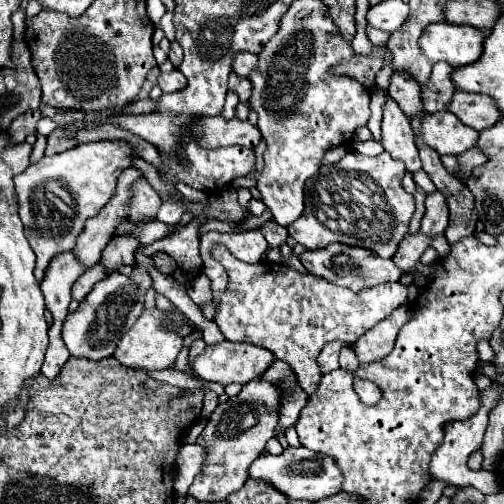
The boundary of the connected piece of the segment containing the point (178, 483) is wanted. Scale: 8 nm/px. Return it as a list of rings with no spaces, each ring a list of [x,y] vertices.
[[[184,444],[180,454],[178,454],[178,462],[176,462],[176,480],[174,480],[174,488],[178,492],[178,496],[186,496],[194,476],[202,470],[202,456],[204,450],[198,444]]]

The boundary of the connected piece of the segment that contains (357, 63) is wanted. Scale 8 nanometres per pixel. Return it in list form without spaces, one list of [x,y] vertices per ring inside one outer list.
[[[376,46],[376,50],[370,56],[354,56],[352,62],[342,62],[336,70],[340,74],[350,74],[364,86],[372,88],[376,72],[384,66],[384,50],[384,46]]]

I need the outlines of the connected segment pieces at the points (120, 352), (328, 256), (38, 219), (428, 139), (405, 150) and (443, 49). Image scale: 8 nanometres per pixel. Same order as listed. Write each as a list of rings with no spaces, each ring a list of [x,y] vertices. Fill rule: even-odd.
[[[156,306],[144,308],[144,312],[136,320],[136,324],[122,336],[122,340],[120,340],[120,344],[114,352],[114,358],[122,366],[128,366],[128,368],[134,368],[134,370],[164,370],[164,368],[170,368],[174,364],[178,352],[182,350],[182,338],[174,328],[168,326],[168,322],[174,324],[174,326],[184,326],[184,324],[188,324],[188,318],[178,308],[174,308],[170,312],[162,312]]]
[[[330,244],[320,250],[306,250],[300,254],[300,262],[304,264],[304,268],[310,274],[322,276],[328,282],[346,286],[354,292],[376,286],[376,284],[384,284],[384,282],[398,282],[402,276],[402,272],[394,266],[392,260],[378,258],[376,254],[370,254],[370,250],[362,250],[358,246],[354,248],[354,246],[346,246],[346,244]]]
[[[124,140],[88,142],[54,156],[44,156],[16,176],[16,194],[22,210],[22,222],[28,222],[26,238],[36,252],[38,280],[42,280],[50,258],[72,250],[76,236],[84,228],[84,222],[98,214],[100,208],[104,208],[104,204],[114,196],[116,178],[122,168],[132,166],[128,160],[132,154],[134,148]]]
[[[434,112],[422,118],[420,138],[426,146],[436,150],[438,154],[458,156],[466,152],[470,146],[476,146],[478,130],[462,124],[452,112]]]
[[[388,98],[388,102],[384,104],[380,142],[386,148],[386,152],[390,152],[390,156],[406,164],[408,172],[414,174],[422,168],[418,148],[414,144],[414,130],[410,126],[410,120],[406,118],[406,114],[402,114],[402,110],[392,98]]]
[[[448,22],[426,26],[418,40],[422,54],[430,64],[448,62],[454,68],[476,62],[482,54],[482,42],[484,36],[478,28],[454,26]]]

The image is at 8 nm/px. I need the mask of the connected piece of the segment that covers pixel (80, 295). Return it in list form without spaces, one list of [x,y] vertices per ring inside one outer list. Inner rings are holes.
[[[96,264],[96,266],[88,268],[88,270],[76,280],[76,284],[72,286],[74,298],[76,298],[78,302],[82,302],[82,300],[86,298],[86,294],[94,288],[94,284],[96,284],[98,280],[102,280],[104,276],[106,276],[106,270],[102,270],[102,264]]]

